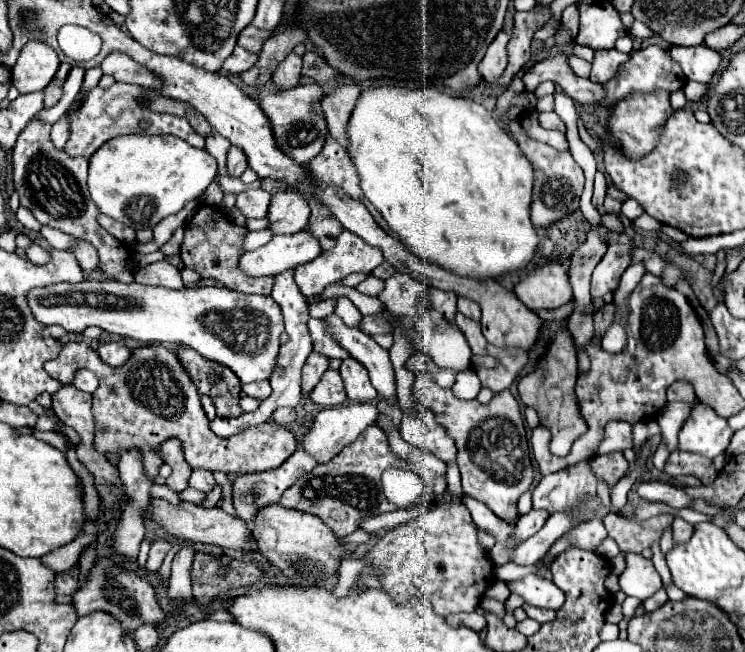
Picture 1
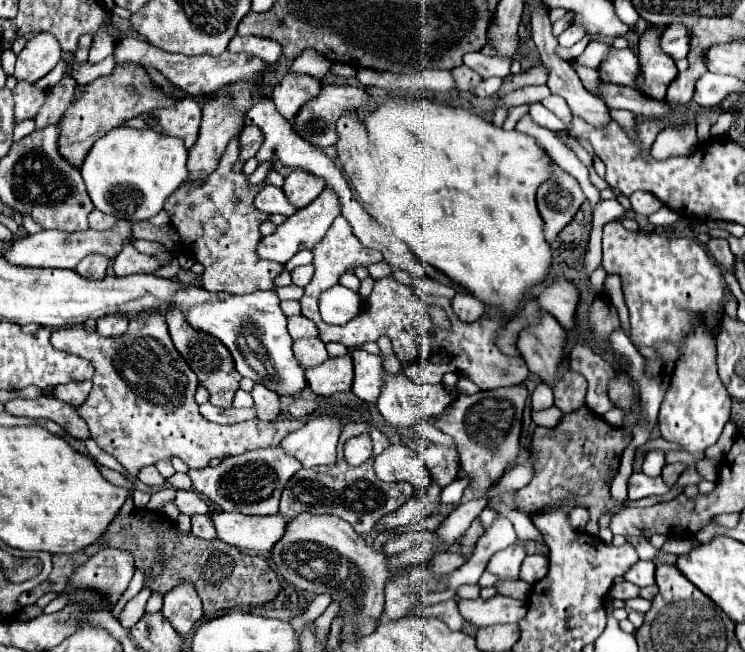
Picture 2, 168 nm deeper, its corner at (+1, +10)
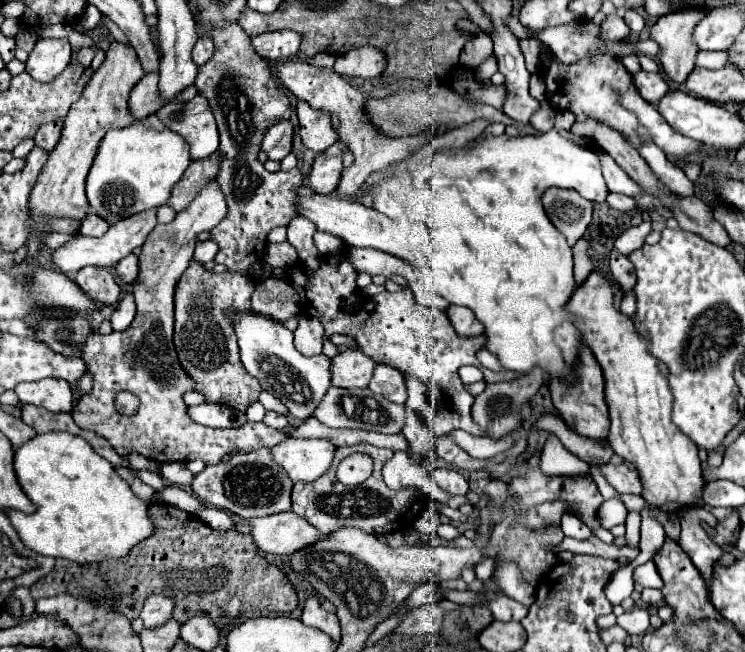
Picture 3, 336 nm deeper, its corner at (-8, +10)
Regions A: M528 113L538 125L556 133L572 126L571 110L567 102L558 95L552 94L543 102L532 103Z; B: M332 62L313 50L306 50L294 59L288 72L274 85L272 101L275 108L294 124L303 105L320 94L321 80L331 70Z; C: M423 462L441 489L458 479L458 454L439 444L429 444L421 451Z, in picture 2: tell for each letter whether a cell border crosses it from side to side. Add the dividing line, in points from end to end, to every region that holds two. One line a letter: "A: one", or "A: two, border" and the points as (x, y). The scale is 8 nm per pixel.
A: two, border (542, 102), (554, 114), (568, 127)
B: two, border (288, 72), (306, 74), (320, 82)
C: one

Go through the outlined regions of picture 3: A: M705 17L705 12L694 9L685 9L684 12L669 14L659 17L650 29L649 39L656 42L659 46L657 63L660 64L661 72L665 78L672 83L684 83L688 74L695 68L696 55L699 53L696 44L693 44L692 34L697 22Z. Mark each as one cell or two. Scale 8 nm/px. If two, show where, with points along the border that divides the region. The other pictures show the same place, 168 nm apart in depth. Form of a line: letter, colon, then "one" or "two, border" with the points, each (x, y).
A: one

